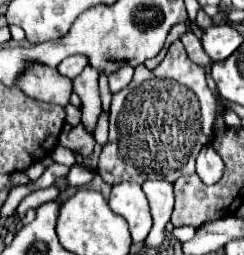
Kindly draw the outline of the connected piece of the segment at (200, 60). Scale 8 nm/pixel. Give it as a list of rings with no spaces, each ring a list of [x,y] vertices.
[[[185,33],[183,37],[181,37],[181,41],[185,43],[185,51],[187,51],[187,55],[189,55],[189,59],[193,61],[193,63],[197,63],[197,65],[201,65],[201,67],[207,67],[209,63],[211,63],[211,59],[207,57],[207,53],[203,51],[203,47],[201,47],[201,41],[199,41],[199,37],[195,35],[195,33]]]

